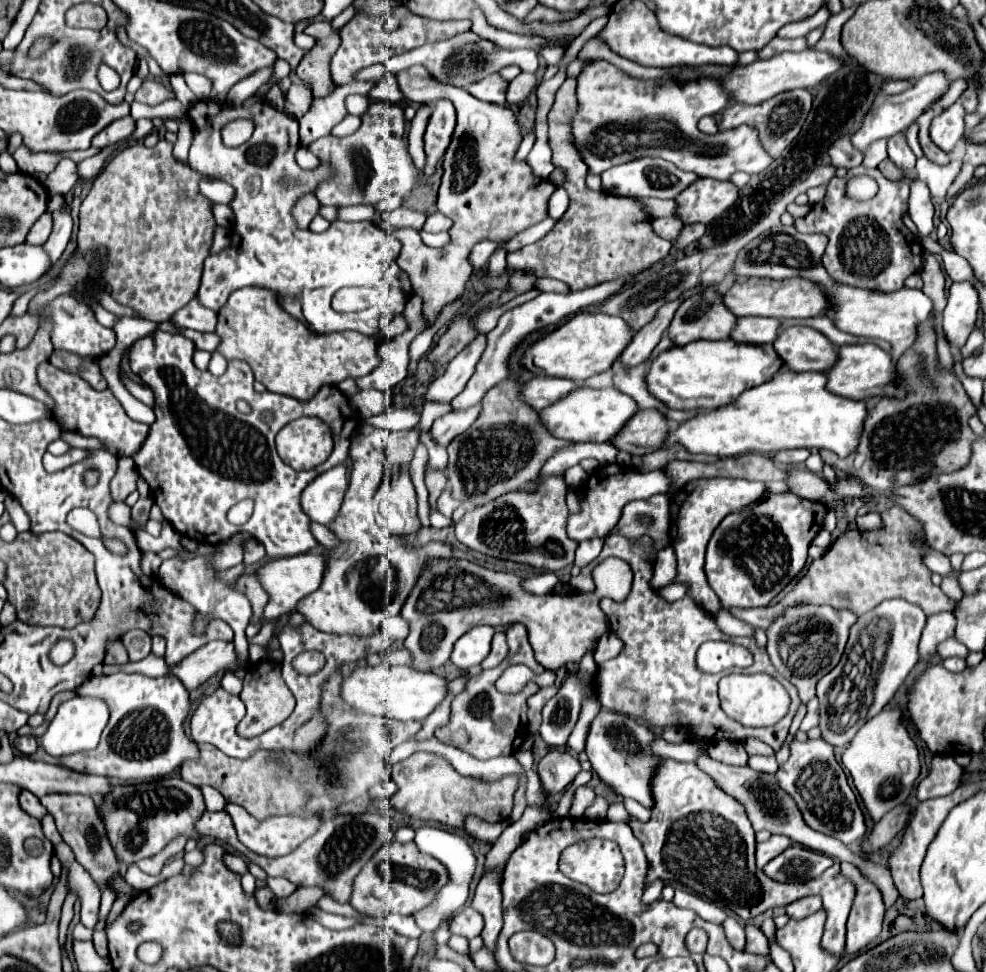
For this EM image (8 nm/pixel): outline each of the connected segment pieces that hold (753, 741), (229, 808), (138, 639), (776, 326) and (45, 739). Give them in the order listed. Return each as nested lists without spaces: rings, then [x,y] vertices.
[[[748,738],[742,744],[744,744],[744,748],[746,748],[748,754],[766,754],[766,756],[774,754],[774,750],[768,744],[764,744],[762,740],[758,740],[758,738]]]
[[[227,803],[224,809],[232,818],[238,840],[252,852],[278,858],[290,854],[304,838],[308,838],[310,822],[294,822],[292,816],[270,816],[266,820],[252,818],[244,808]]]
[[[140,630],[128,632],[122,644],[126,646],[132,662],[138,662],[150,654],[150,636],[146,636],[146,632],[140,632]]]
[[[746,316],[738,320],[736,330],[732,332],[732,340],[760,346],[760,344],[774,342],[776,334],[780,334],[780,320]]]
[[[74,696],[72,700],[66,700],[58,708],[58,714],[50,722],[46,734],[40,736],[40,746],[46,754],[50,754],[54,758],[92,750],[98,746],[100,734],[102,734],[106,722],[108,722],[108,706],[102,700],[90,698],[90,696]]]

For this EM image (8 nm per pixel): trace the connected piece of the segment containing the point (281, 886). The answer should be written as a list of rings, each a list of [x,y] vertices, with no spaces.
[[[268,878],[268,888],[274,892],[276,898],[288,898],[296,890],[296,886],[286,878]]]

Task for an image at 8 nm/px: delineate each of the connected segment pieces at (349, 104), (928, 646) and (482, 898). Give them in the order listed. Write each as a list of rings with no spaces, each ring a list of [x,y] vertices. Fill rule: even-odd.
[[[348,96],[346,98],[346,108],[354,116],[362,116],[368,110],[368,104],[370,104],[368,96]]]
[[[952,612],[932,614],[920,638],[920,660],[930,660],[936,654],[936,644],[950,638],[956,628],[956,618]]]
[[[502,868],[488,870],[482,876],[472,900],[472,908],[476,908],[476,912],[480,912],[484,918],[484,930],[482,930],[484,948],[488,948],[492,954],[496,954],[496,940],[504,924],[500,880],[502,880]]]

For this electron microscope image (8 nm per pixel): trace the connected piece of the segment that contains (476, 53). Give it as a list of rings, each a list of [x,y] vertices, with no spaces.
[[[472,30],[470,32],[462,32],[456,34],[452,38],[440,40],[436,44],[424,44],[420,48],[414,48],[412,52],[404,52],[400,56],[394,56],[388,60],[388,72],[398,74],[414,64],[424,66],[436,80],[444,82],[444,84],[452,84],[458,88],[466,88],[468,84],[482,80],[488,74],[496,74],[500,68],[504,66],[518,66],[522,72],[536,72],[538,70],[538,54],[536,52],[528,52],[528,50],[504,50],[504,48],[496,48],[496,44],[492,44],[490,40],[484,40],[480,36],[476,36]]]

